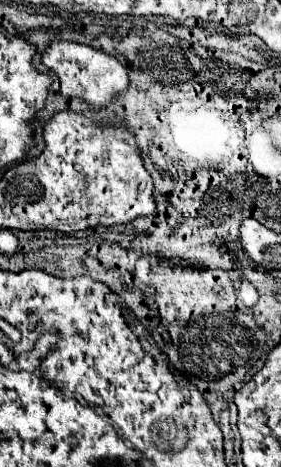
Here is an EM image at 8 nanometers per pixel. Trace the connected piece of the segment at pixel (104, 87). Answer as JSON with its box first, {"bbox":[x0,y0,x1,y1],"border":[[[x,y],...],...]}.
{"bbox":[41,39,129,107],"border":[[[53,39],[47,49],[41,53],[41,61],[47,69],[53,69],[53,73],[61,81],[61,93],[65,97],[79,97],[85,99],[93,107],[105,107],[107,101],[121,93],[129,85],[127,69],[111,55],[101,53],[99,49],[93,49],[83,43],[75,41],[63,41],[63,39]]]}

